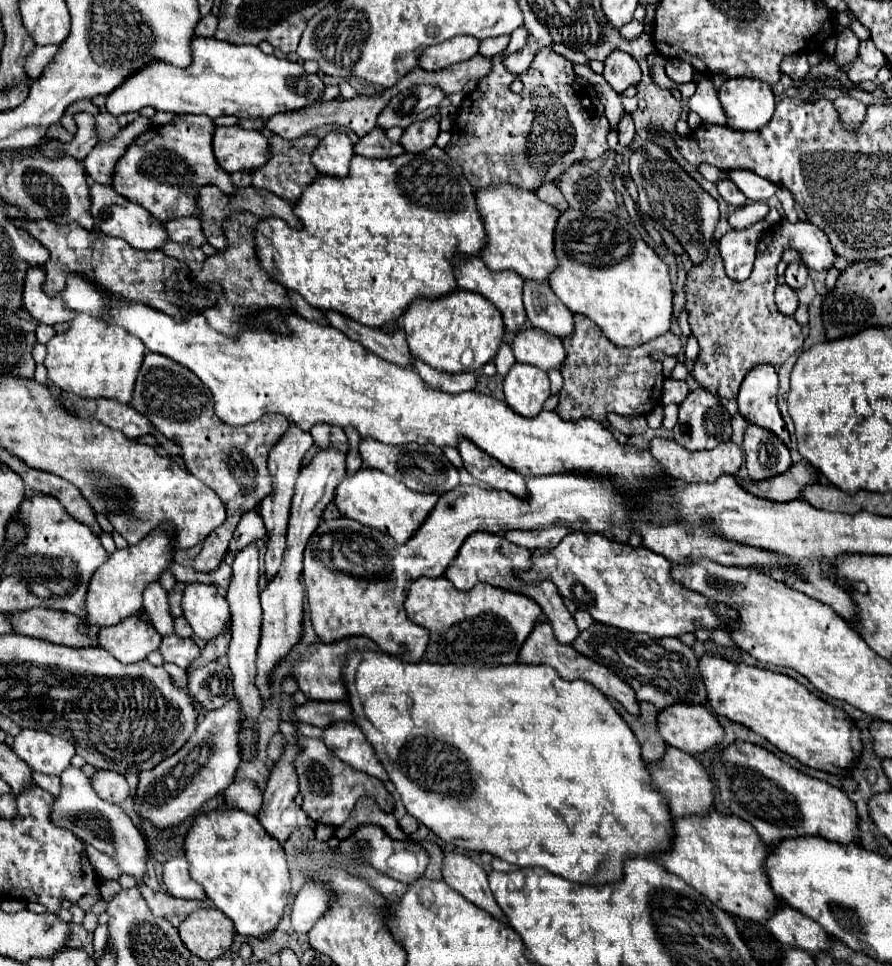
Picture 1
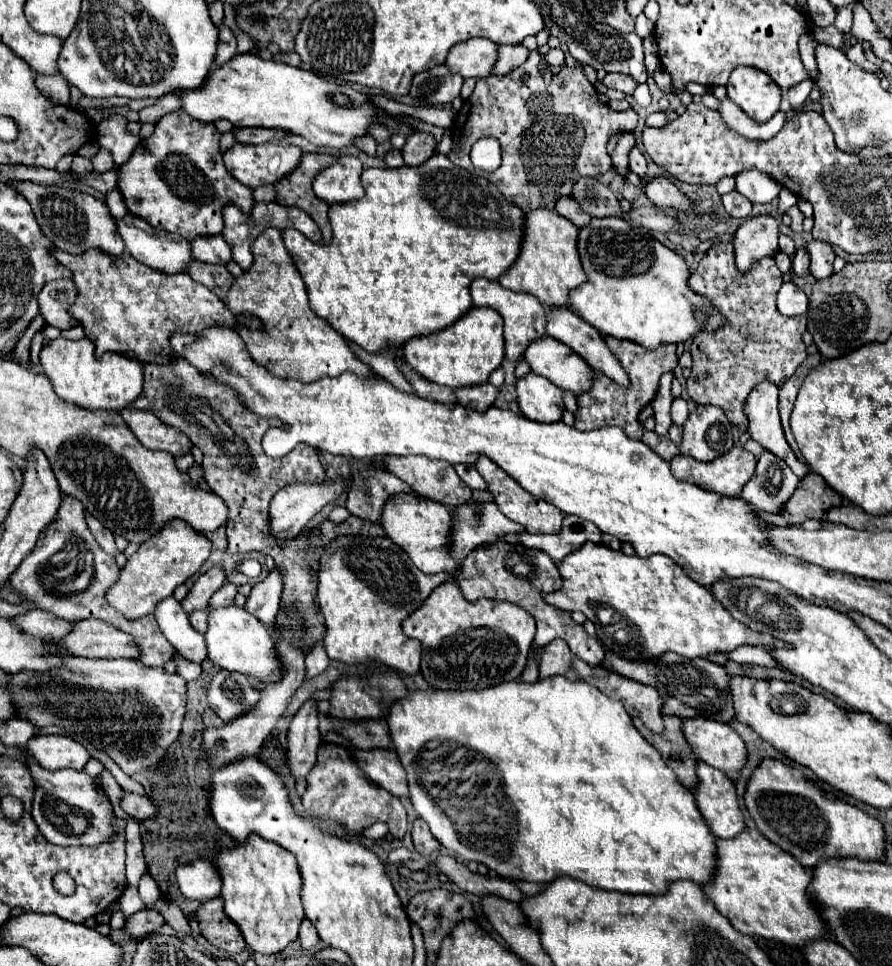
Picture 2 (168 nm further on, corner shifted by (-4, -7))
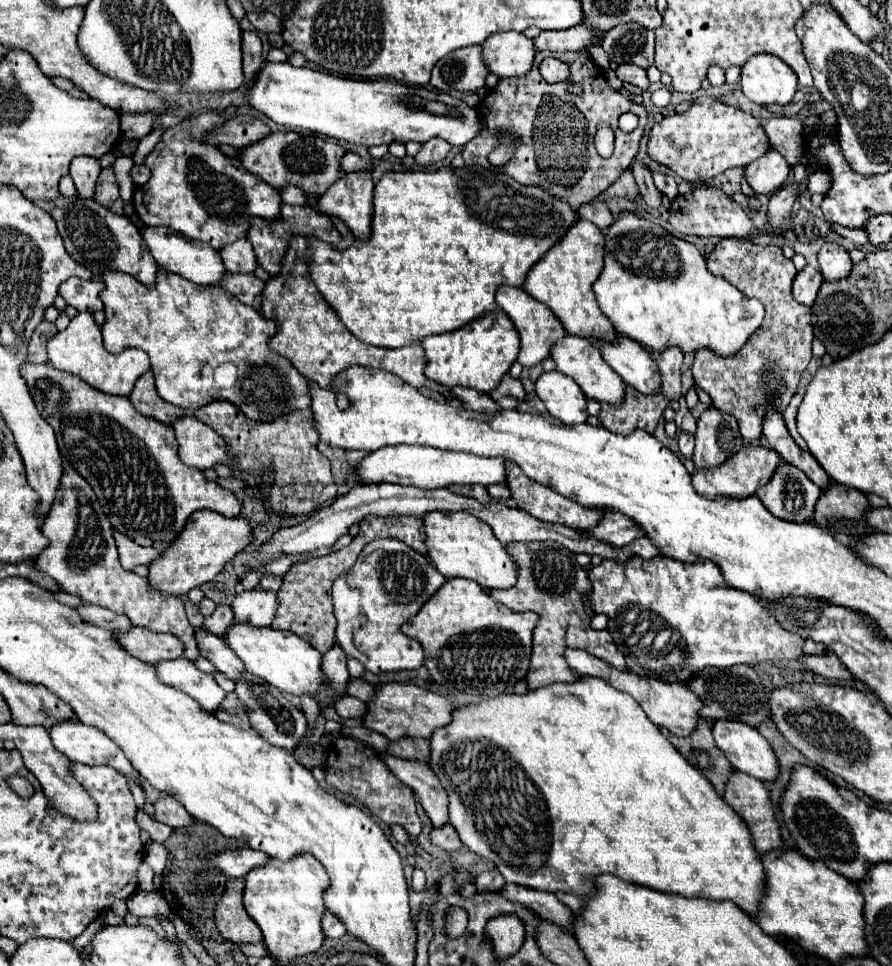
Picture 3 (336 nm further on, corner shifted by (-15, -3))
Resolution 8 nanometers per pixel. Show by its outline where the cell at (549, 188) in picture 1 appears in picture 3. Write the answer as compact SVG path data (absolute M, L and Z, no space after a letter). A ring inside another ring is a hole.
M592 200L584 206L580 206L580 218L594 222L600 230L606 230L608 226L612 226L612 220L616 220L612 216L612 212L608 210L606 202L600 202L600 200Z

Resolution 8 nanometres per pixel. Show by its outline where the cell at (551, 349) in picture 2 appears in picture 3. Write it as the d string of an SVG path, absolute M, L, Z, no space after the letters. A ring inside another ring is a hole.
M566 336L554 344L552 360L556 362L556 370L570 376L584 390L584 394L588 398L592 398L600 404L614 404L614 406L620 406L620 402L624 402L624 390L626 390L624 380L608 366L608 362L602 358L602 354L596 350L596 346L592 342L588 342L584 338Z

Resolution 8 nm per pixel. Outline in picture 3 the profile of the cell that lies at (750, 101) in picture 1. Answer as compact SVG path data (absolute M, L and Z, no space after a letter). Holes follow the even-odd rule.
M758 54L742 66L740 84L742 92L756 104L786 106L796 94L798 78L784 60L774 54Z

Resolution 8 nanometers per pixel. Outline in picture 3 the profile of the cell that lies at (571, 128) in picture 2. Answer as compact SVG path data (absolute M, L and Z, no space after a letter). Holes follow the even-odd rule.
M538 52L536 58L534 58L534 66L528 74L524 76L518 76L518 78L502 78L500 84L490 90L484 98L484 102L480 104L480 114L482 118L486 120L488 128L480 134L480 138L474 138L470 144L466 144L462 148L462 158L466 162L466 166L482 166L482 168L490 168L488 164L488 152L492 148L496 148L498 140L496 140L496 130L500 128L508 128L516 134L520 134L520 144L512 156L512 160L502 166L502 168L496 168L496 170L502 170L504 174L512 176L516 182L520 184L528 184L528 186L542 186L544 190L550 190L556 198L566 198L568 202L572 202L570 206L572 208L578 208L582 204L588 204L592 202L598 194L602 194L624 170L630 168L632 160L636 158L636 152L638 152L638 142L642 138L642 132L644 132L644 126L648 122L648 114L644 110L642 104L632 104L626 96L622 96L618 90L610 88L608 80L606 80L606 74L604 70L590 58L588 52ZM544 58L558 58L562 60L564 64L568 64L570 68L570 80L574 82L582 82L584 84L584 94L580 96L570 96L566 92L566 82L558 82L558 84L548 84L542 76L540 76L540 62ZM624 112L632 112L638 116L638 128L632 130L632 132L624 132L618 128L618 118L624 114ZM600 122L608 122L612 126L612 130L616 132L616 146L614 146L614 154L610 158L600 158L600 154L596 152L594 148L594 132L596 132L596 126Z

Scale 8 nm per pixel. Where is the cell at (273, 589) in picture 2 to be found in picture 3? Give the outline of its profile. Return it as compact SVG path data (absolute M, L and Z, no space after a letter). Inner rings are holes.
M244 590L232 602L232 612L236 614L234 622L248 622L250 626L270 626L270 622L274 620L274 614L276 614L276 606L278 604L276 604L276 594L274 592Z

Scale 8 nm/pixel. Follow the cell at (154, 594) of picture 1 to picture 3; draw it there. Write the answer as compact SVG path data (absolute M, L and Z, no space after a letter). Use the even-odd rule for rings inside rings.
M200 628L200 630L196 630L196 642L198 642L200 654L204 658L208 658L230 680L238 680L240 674L246 672L244 662L240 662L240 658L228 648L228 644L222 638Z

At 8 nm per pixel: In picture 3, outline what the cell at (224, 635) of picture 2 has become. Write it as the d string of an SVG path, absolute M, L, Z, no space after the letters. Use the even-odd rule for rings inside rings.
M234 624L226 632L226 644L236 652L236 656L244 662L250 674L264 678L280 692L294 696L308 694L314 700L318 700L320 688L328 684L328 678L322 672L322 654L316 652L316 648L312 648L308 642L304 642L304 638L292 632L274 630L268 626L254 628L248 624Z

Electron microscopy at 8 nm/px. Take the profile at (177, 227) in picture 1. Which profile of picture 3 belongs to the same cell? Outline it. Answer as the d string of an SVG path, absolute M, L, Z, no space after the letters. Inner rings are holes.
M246 238L224 246L224 250L220 250L220 256L222 256L222 262L224 262L226 270L232 272L232 274L236 274L236 272L252 274L258 266L252 244Z

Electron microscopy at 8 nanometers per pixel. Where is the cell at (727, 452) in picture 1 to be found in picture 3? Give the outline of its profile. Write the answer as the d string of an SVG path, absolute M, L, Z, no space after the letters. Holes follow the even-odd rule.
M744 446L738 454L728 458L722 466L714 470L694 470L692 482L696 492L700 492L706 498L714 496L726 496L726 498L748 498L752 496L760 486L764 486L772 474L776 472L776 466L782 462L782 458L764 446Z

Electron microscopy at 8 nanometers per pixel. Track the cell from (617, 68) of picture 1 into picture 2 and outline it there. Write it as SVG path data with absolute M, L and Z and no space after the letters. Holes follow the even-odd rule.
M607 74L607 76L603 78L603 84L605 84L607 88L619 90L619 92L623 92L623 94L627 94L627 96L631 96L633 90L637 88L637 82L635 82L633 78L629 78L629 76L625 76L625 74Z

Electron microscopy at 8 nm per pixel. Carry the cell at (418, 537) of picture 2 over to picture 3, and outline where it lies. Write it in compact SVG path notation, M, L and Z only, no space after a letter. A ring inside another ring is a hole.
M430 512L424 514L426 546L434 568L446 578L468 578L478 582L484 590L510 588L516 584L518 566L508 554L508 548L494 538L492 528L468 512Z

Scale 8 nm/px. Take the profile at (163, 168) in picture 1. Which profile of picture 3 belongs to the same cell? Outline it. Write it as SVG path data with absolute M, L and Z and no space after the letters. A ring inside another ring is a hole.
M206 112L162 134L162 142L144 160L152 176L144 186L136 188L132 200L136 214L146 226L168 226L186 238L202 240L222 250L224 244L246 238L250 218L280 218L282 196L278 190L244 170L238 158L224 156L216 146L202 142L208 130L222 124L224 118L216 112Z

